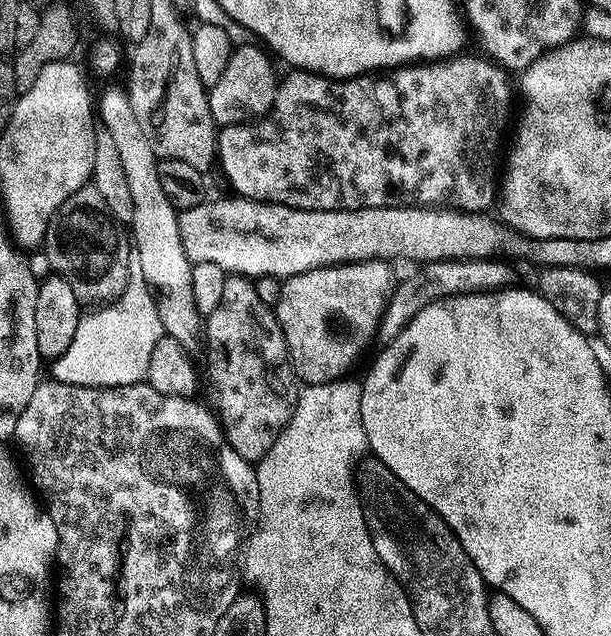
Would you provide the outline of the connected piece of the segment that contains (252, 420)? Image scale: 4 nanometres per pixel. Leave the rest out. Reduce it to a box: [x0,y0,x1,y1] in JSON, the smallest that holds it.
[206,274,298,462]

